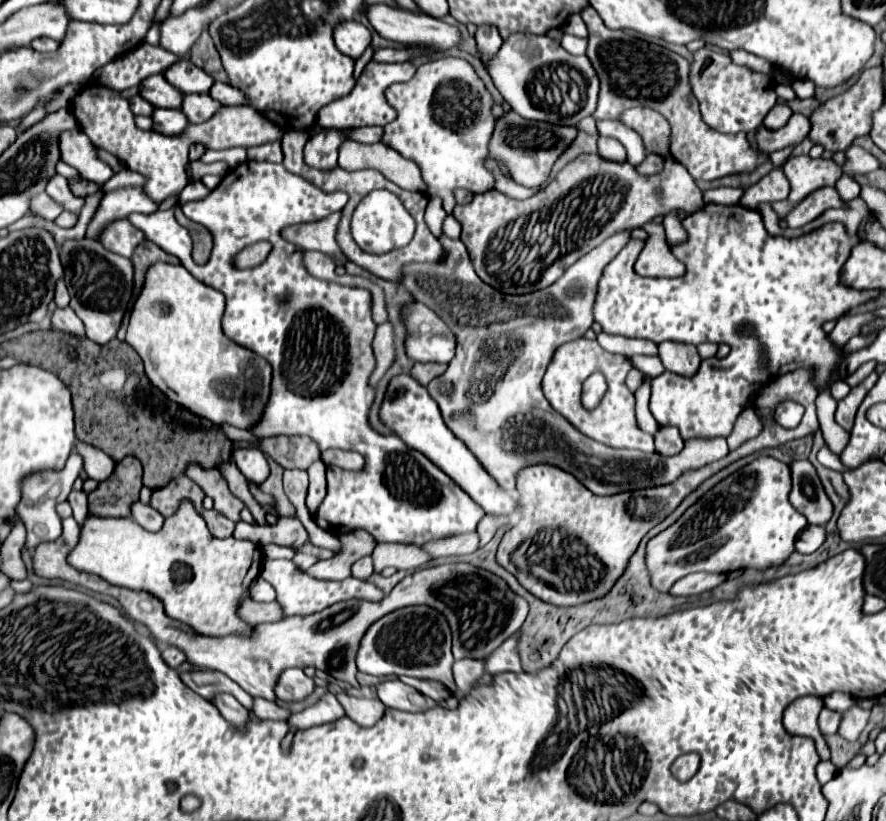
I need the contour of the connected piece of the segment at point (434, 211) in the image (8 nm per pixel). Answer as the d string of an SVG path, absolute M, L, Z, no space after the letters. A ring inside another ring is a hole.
M429 198L429 204L427 204L427 212L425 212L425 222L429 226L429 230L439 238L443 236L443 222L447 218L447 212L443 210L443 204L441 204L441 198Z

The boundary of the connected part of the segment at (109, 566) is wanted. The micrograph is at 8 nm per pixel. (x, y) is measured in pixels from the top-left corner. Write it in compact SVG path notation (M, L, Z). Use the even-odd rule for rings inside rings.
M181 502L179 512L165 518L165 524L159 532L149 532L131 518L101 520L97 516L89 516L85 526L81 528L81 540L77 548L73 548L73 552L69 554L69 564L73 568L97 574L113 586L125 586L129 590L143 590L153 594L165 604L167 616L189 624L193 630L205 636L253 636L253 624L245 622L239 616L239 606L245 598L251 596L249 588L261 572L261 562L263 552L257 544L249 540L237 540L233 536L225 540L211 536L205 520L195 512L191 502Z

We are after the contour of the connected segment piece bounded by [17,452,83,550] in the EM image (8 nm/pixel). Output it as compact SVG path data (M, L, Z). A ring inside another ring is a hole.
M73 452L73 456L69 456L65 468L61 472L53 472L53 476L45 476L45 482L43 480L25 480L25 496L21 498L21 504L17 506L17 516L25 522L25 528L27 528L25 546L29 550L35 550L41 542L51 542L61 536L63 526L61 526L61 516L57 514L57 504L67 500L71 486L73 486L75 478L79 476L81 468L83 468L81 454Z

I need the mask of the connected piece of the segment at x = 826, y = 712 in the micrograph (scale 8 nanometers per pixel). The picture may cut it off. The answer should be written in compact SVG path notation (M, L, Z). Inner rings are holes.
M823 708L821 716L819 716L819 728L825 736L829 734L837 734L839 730L839 724L841 724L841 714L839 712L833 712L829 708Z

